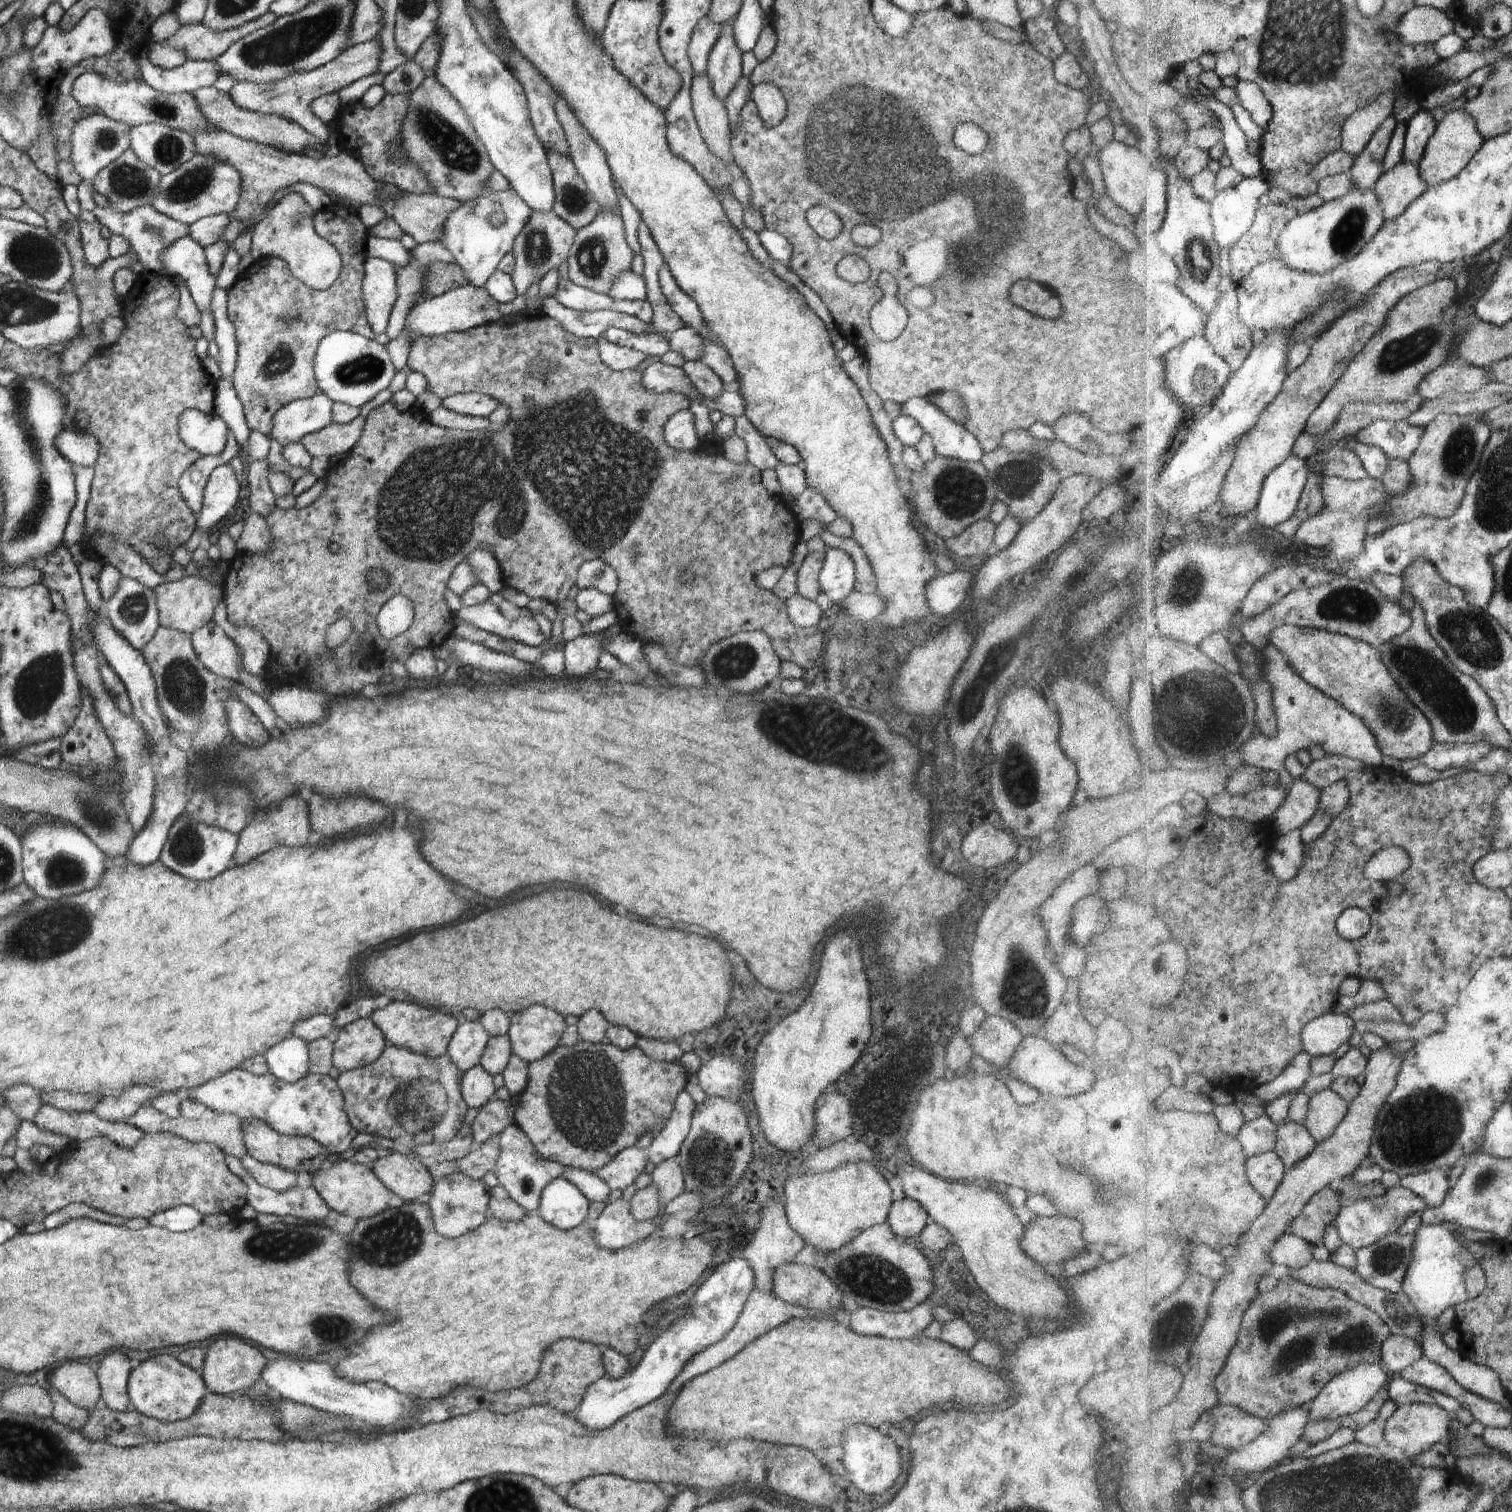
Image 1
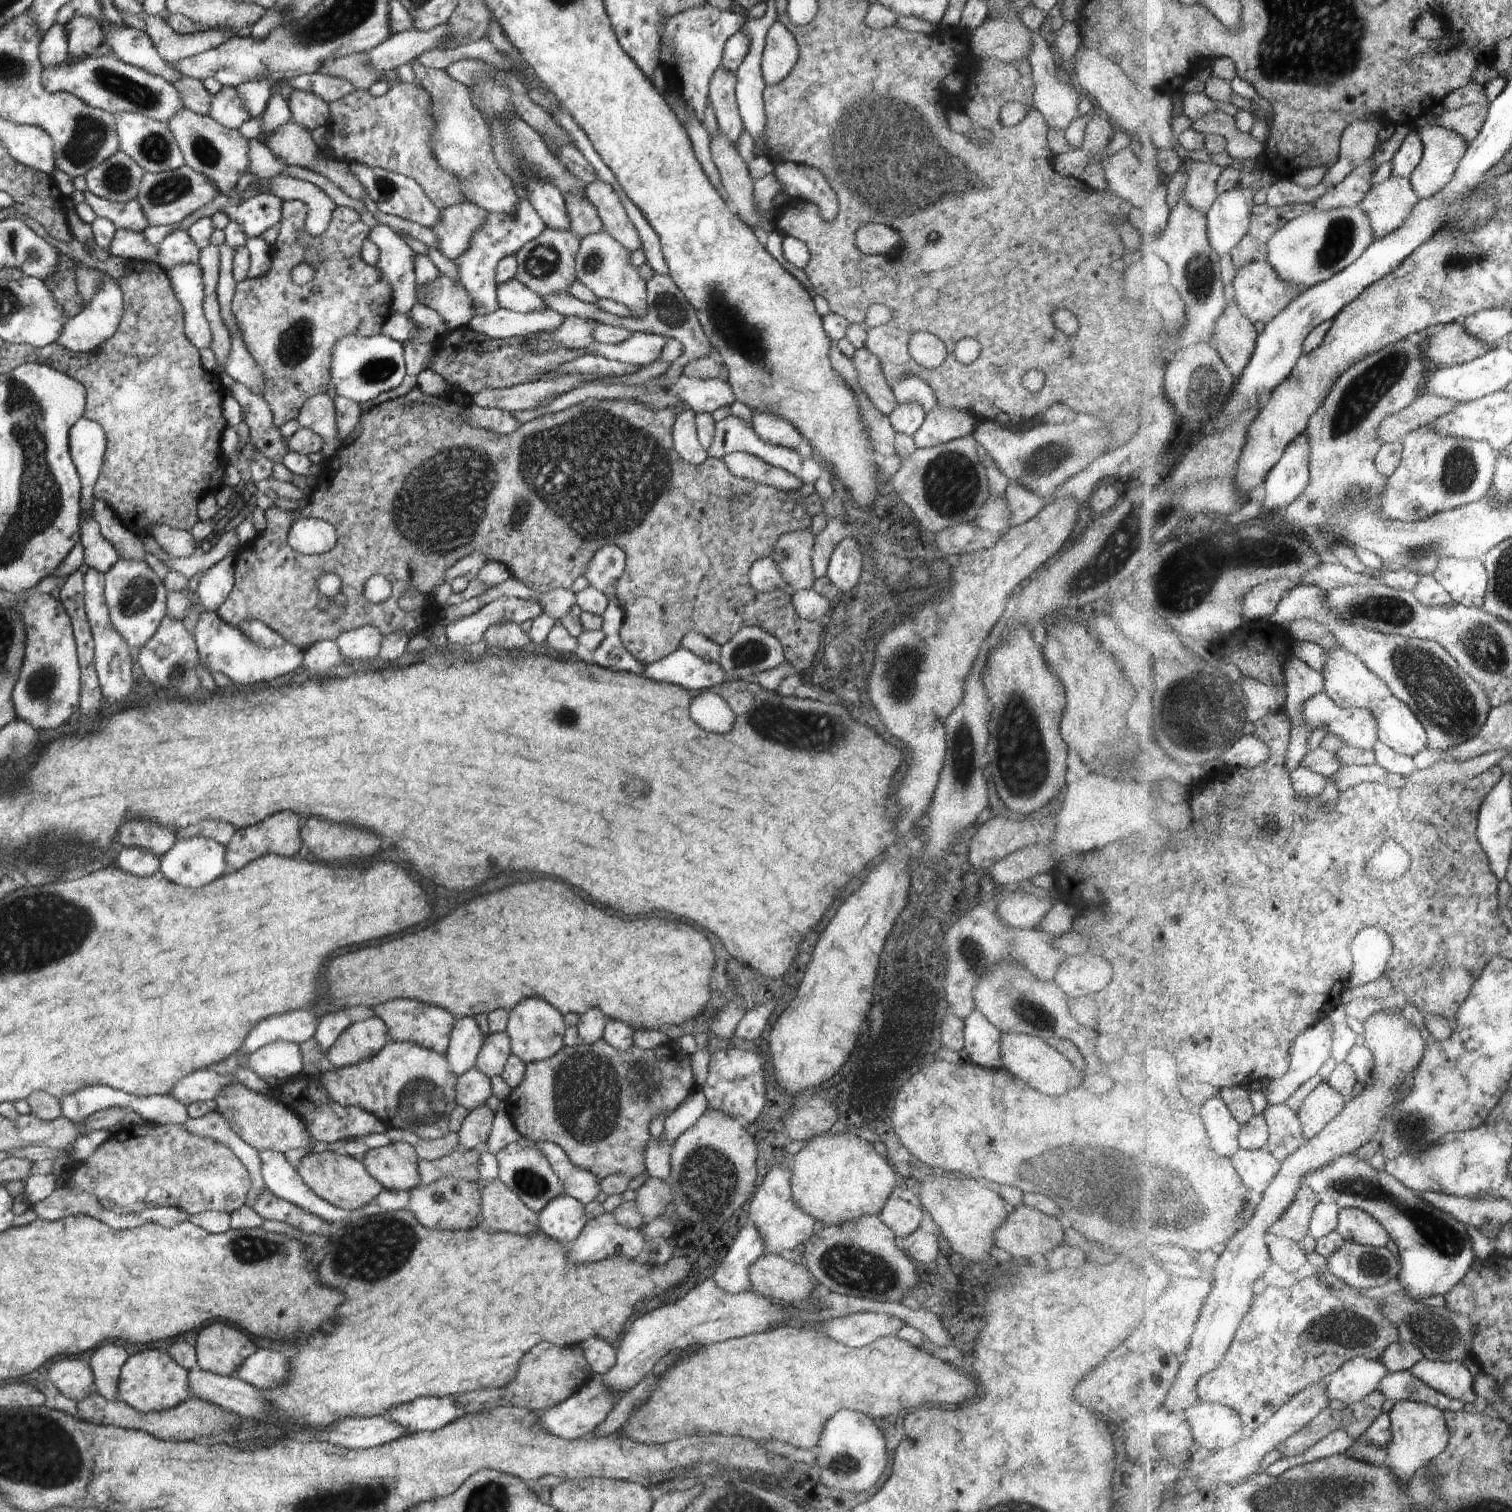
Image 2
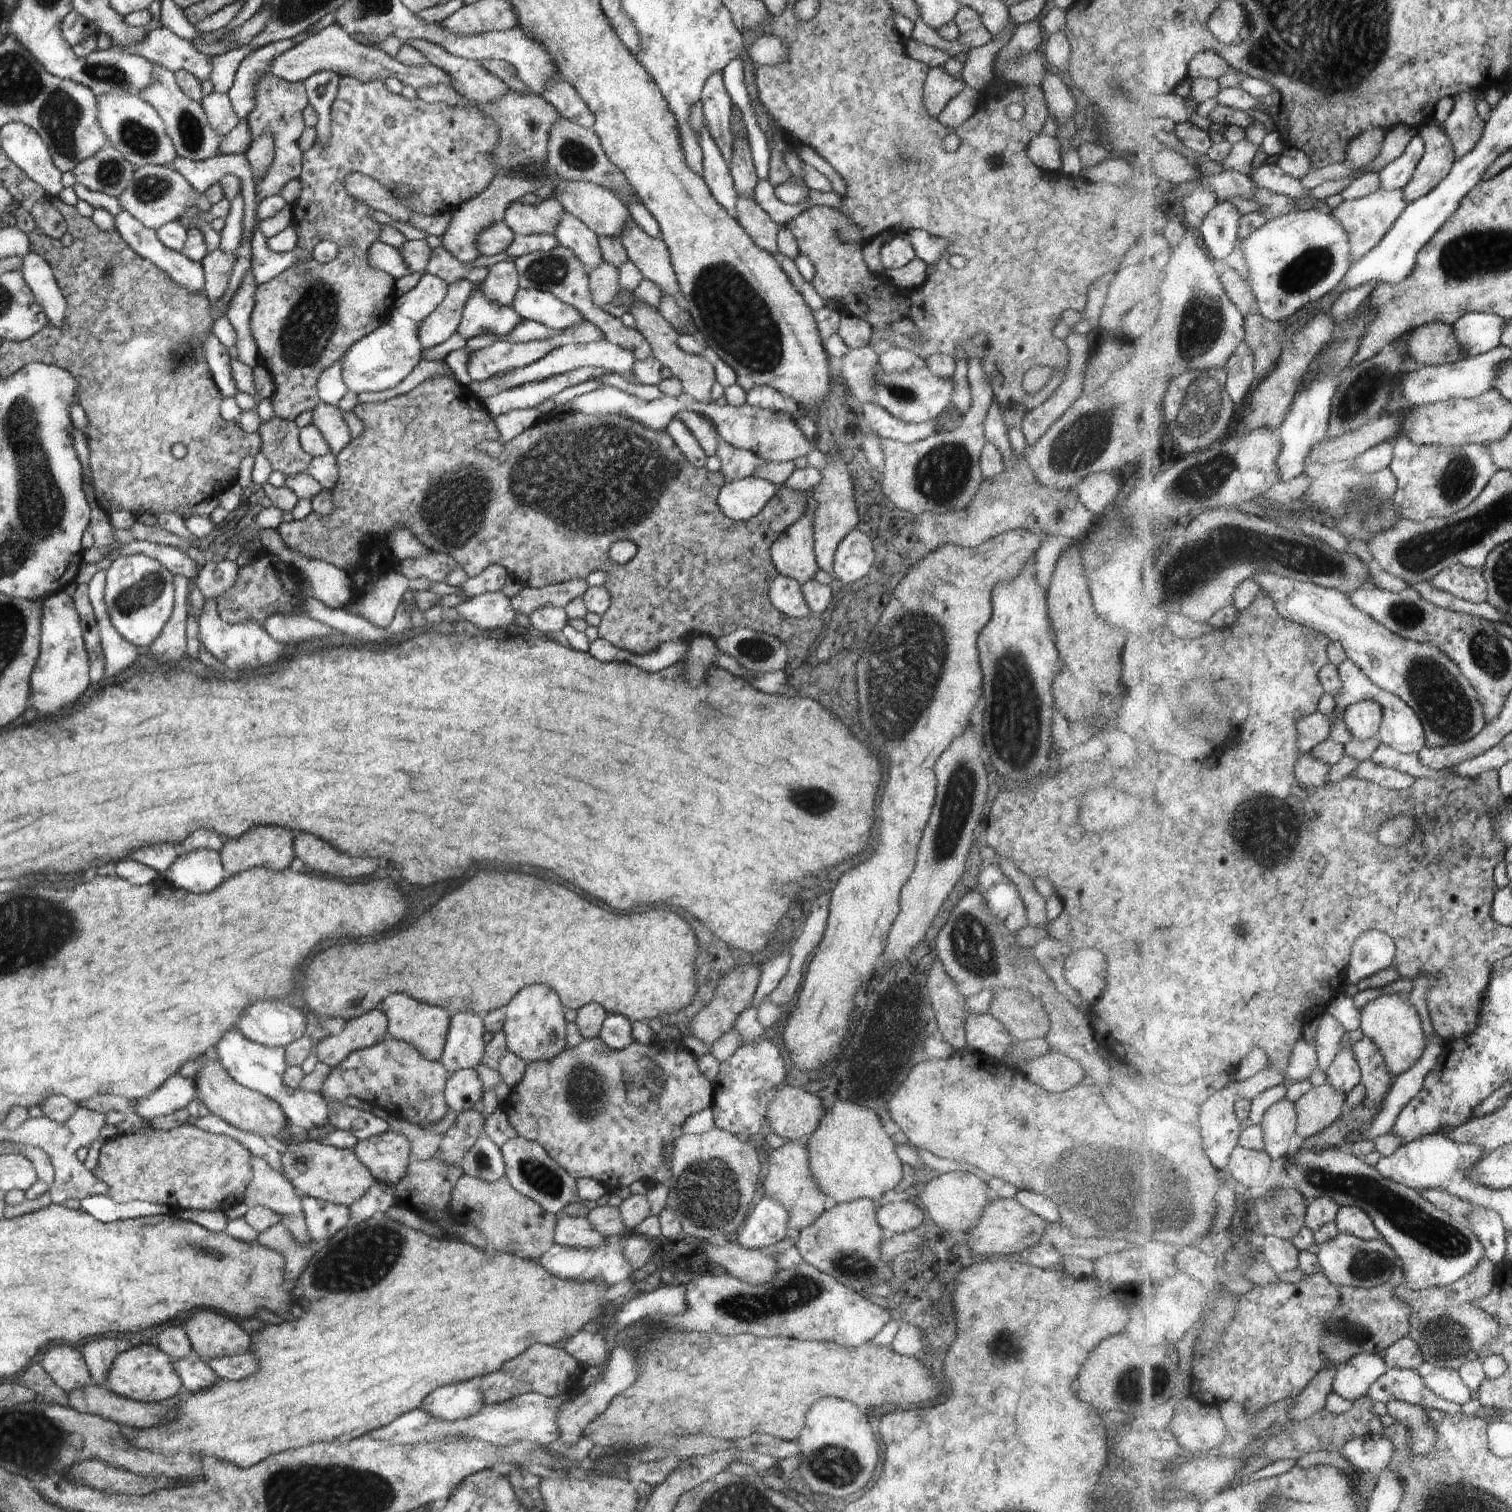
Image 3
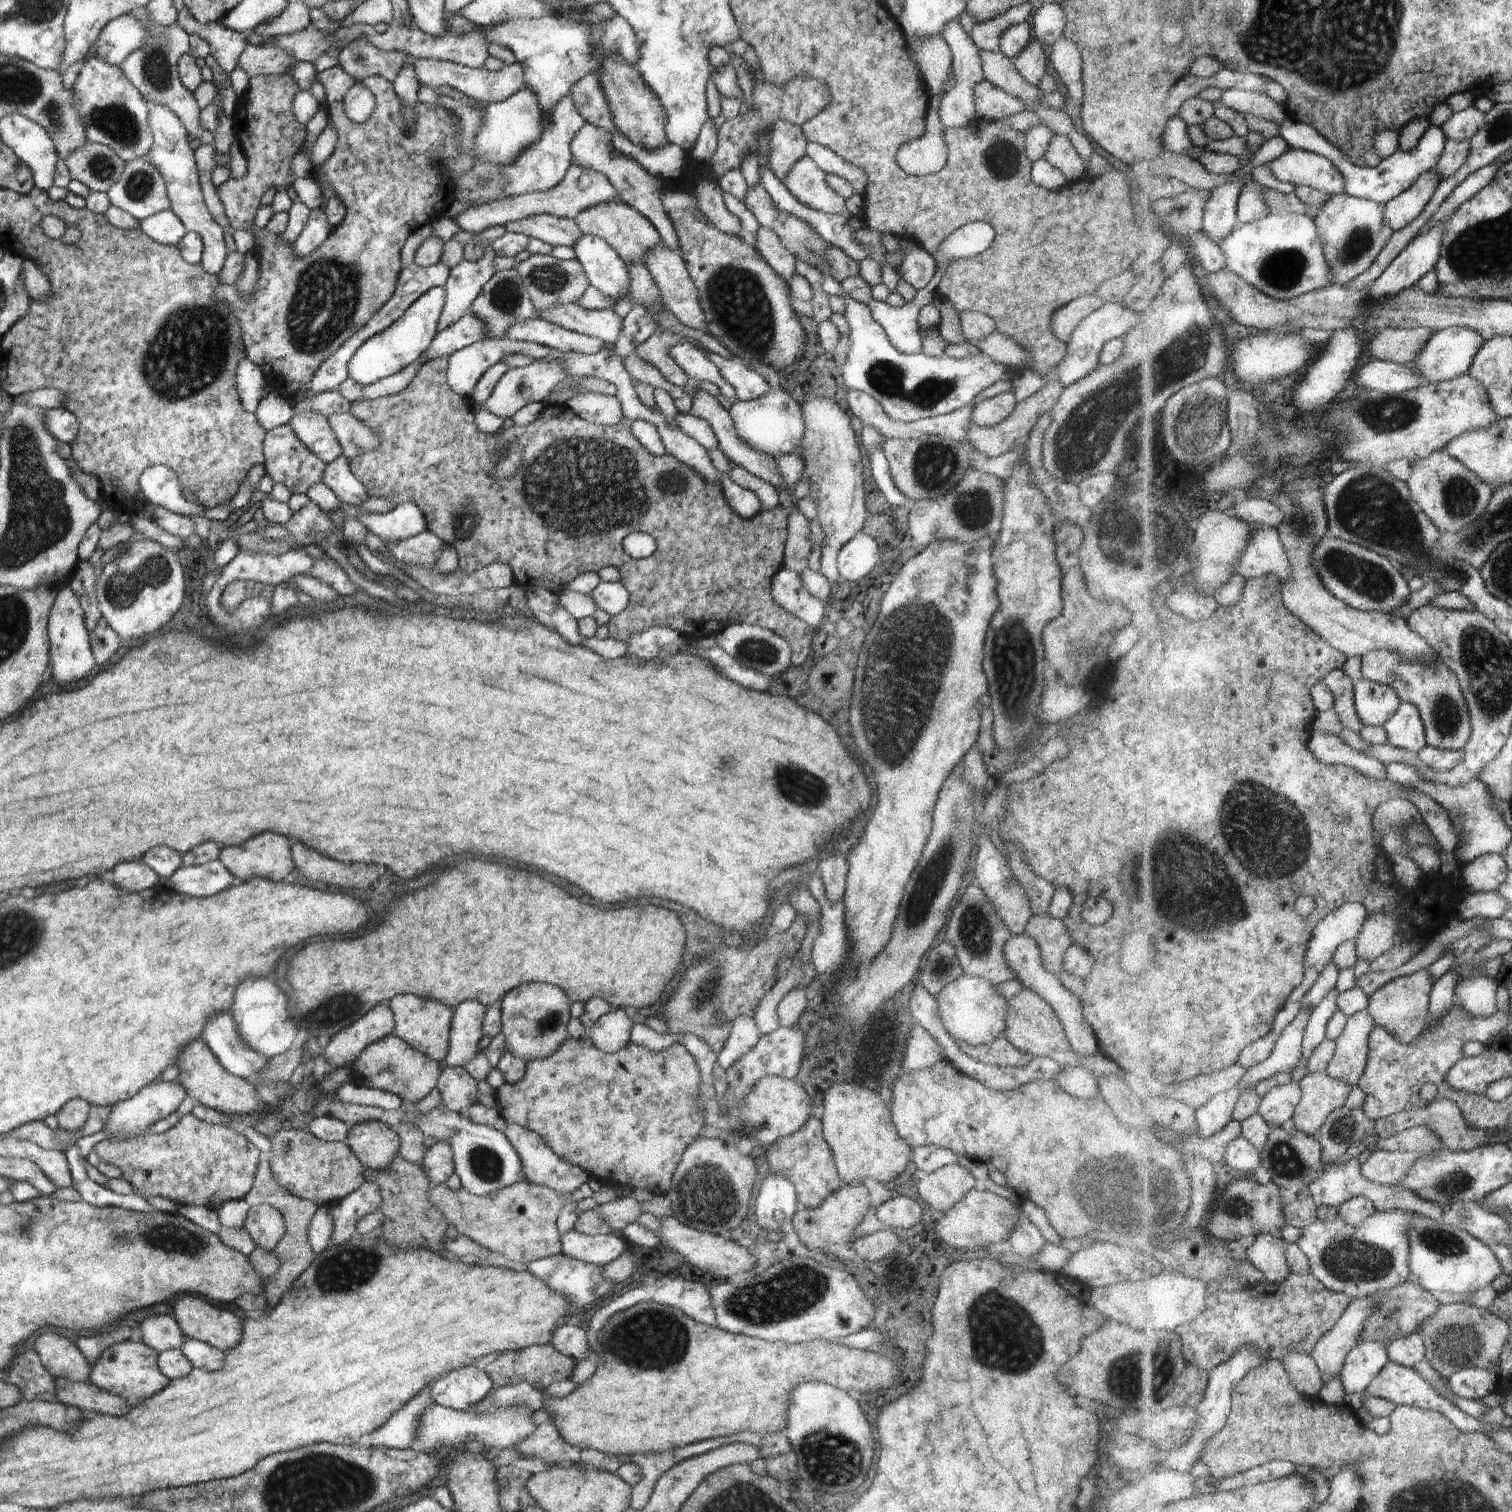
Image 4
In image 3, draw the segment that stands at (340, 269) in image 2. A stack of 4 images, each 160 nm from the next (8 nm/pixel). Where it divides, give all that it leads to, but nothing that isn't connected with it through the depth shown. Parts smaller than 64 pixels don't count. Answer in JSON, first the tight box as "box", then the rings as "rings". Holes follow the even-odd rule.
{"box":[250,76,498,421],"rings":[[[348,76],[340,77],[338,91],[336,92],[336,100],[334,100],[333,106],[330,110],[330,130],[332,130],[332,136],[326,144],[326,148],[312,147],[308,152],[302,154],[302,160],[300,160],[300,176],[296,179],[300,180],[302,184],[302,191],[298,201],[294,204],[295,213],[293,215],[294,225],[298,230],[298,242],[297,246],[306,248],[308,252],[312,252],[314,247],[324,241],[331,240],[334,244],[338,245],[340,253],[337,258],[328,262],[327,264],[319,264],[312,260],[310,262],[300,262],[296,266],[290,266],[288,270],[284,271],[283,274],[276,276],[273,280],[266,282],[265,284],[258,285],[256,288],[256,300],[254,308],[250,316],[250,330],[256,342],[259,365],[264,366],[274,380],[275,392],[273,393],[270,402],[274,404],[274,412],[276,412],[277,418],[282,420],[295,421],[295,419],[302,414],[302,412],[308,412],[313,410],[318,404],[321,404],[318,394],[316,392],[316,384],[318,378],[322,376],[322,372],[336,364],[338,360],[344,357],[344,354],[350,349],[350,346],[361,340],[362,337],[371,334],[376,328],[379,328],[393,312],[396,306],[397,295],[395,294],[397,280],[394,279],[390,274],[383,272],[382,270],[376,270],[368,264],[368,250],[374,242],[378,242],[380,238],[380,224],[374,217],[370,215],[372,208],[366,206],[364,202],[360,202],[358,198],[352,198],[348,194],[348,190],[344,188],[344,178],[348,174],[362,174],[362,176],[368,176],[372,180],[376,180],[382,188],[390,192],[390,196],[394,196],[396,204],[408,208],[408,212],[414,212],[414,214],[422,214],[422,216],[434,216],[436,214],[447,214],[453,213],[463,203],[469,202],[472,198],[479,196],[484,190],[488,189],[488,186],[492,183],[494,177],[494,148],[498,146],[498,130],[496,126],[492,124],[492,120],[482,114],[480,110],[476,110],[474,106],[470,104],[456,104],[456,106],[450,106],[446,102],[438,102],[438,104],[427,104],[421,99],[407,100],[401,95],[394,95],[388,88],[386,88],[385,80],[372,80],[372,82],[358,82],[356,78],[349,78]]]}

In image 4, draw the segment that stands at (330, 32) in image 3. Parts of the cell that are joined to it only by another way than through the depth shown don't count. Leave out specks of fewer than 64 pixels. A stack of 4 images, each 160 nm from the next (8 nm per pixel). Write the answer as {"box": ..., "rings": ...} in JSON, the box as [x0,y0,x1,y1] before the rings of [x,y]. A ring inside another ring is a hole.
{"box":[237,44,526,104],"rings":[[[247,44],[246,49],[238,56],[237,67],[245,72],[249,78],[258,75],[288,75],[288,68],[295,62],[288,50],[278,46],[252,46]],[[414,59],[412,62],[416,80],[420,85],[430,86],[436,90],[440,90],[440,86],[450,86],[452,90],[458,90],[466,96],[481,101],[484,104],[498,103],[506,100],[525,88],[526,70],[518,64],[516,60],[513,64],[504,64],[498,72],[488,72],[485,69],[472,69],[453,61],[442,61],[438,59]]]}

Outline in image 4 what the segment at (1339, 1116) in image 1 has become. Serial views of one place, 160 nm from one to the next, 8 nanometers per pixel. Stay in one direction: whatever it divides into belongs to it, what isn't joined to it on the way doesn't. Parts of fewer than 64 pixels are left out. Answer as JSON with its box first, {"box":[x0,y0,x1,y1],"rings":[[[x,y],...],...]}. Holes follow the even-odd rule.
{"box":[1293,1071,1353,1135],"rings":[[[1328,1071],[1305,1076],[1300,1083],[1303,1097],[1302,1102],[1298,1105],[1293,1126],[1309,1135],[1318,1134],[1323,1130],[1323,1126],[1334,1111],[1347,1106],[1353,1086],[1346,1081],[1334,1078]]]}

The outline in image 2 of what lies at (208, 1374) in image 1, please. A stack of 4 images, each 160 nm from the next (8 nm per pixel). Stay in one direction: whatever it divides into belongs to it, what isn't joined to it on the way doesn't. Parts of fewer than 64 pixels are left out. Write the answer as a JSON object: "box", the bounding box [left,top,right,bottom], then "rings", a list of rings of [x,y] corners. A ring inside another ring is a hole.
{"box":[196,1324,257,1377],"rings":[[[210,1324],[196,1337],[197,1366],[204,1372],[230,1377],[257,1351],[250,1338],[230,1324]]]}

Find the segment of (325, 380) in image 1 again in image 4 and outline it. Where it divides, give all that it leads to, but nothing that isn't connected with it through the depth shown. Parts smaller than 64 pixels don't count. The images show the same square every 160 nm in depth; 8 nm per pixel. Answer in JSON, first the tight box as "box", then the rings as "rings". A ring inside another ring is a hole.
{"box":[347,286,446,386],"rings":[[[444,286],[433,287],[429,291],[424,292],[404,312],[402,318],[398,318],[392,326],[386,328],[380,334],[376,334],[373,338],[366,340],[356,350],[356,354],[352,356],[347,367],[349,378],[356,380],[356,382],[363,386],[369,386],[374,384],[374,382],[378,382],[378,380],[382,380],[382,378],[387,378],[401,372],[404,368],[410,366],[412,362],[420,359],[432,343],[432,340],[434,340],[434,336],[437,335],[438,320],[440,320],[444,302],[446,302]]]}

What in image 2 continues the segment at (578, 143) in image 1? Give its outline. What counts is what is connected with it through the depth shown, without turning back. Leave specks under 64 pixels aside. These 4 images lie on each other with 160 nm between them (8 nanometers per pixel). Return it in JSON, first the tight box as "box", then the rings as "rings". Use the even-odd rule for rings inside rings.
{"box":[586,179,641,252],"rings":[[[600,179],[586,185],[586,196],[596,208],[600,220],[604,224],[604,231],[628,252],[641,249],[641,242],[632,221],[618,194],[610,184]]]}

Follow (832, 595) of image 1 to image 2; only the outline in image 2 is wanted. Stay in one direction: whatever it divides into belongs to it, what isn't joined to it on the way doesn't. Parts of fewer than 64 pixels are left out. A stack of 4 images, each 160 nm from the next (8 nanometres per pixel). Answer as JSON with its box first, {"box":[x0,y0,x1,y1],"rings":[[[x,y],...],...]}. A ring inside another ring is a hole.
{"box":[826,537,863,601],"rings":[[[844,537],[831,554],[826,577],[847,601],[850,591],[860,580],[863,555],[859,544],[852,537]]]}

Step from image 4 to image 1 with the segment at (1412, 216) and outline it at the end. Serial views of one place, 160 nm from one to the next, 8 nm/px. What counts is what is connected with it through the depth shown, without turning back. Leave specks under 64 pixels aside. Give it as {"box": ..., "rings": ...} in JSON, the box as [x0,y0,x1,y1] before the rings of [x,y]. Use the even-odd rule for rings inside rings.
{"box":[1420,105,1487,187],"rings":[[[1462,105],[1441,113],[1436,134],[1432,137],[1426,154],[1420,162],[1423,177],[1429,182],[1430,187],[1455,179],[1462,171],[1466,170],[1486,143],[1487,139],[1480,130],[1478,119],[1469,113],[1466,106]]]}

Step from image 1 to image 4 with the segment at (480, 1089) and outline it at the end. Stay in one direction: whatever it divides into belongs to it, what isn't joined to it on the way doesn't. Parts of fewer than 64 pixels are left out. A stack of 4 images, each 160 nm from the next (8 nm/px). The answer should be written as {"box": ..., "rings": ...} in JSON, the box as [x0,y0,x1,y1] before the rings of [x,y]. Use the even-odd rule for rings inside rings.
{"box":[437,1066,478,1116],"rings":[[[443,1066],[437,1087],[441,1102],[459,1115],[466,1116],[467,1110],[478,1104],[477,1080],[464,1067]]]}

